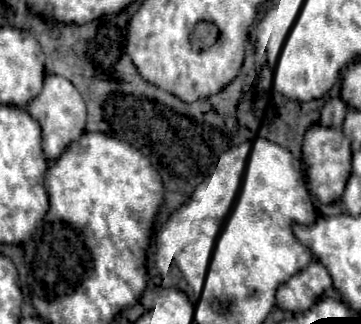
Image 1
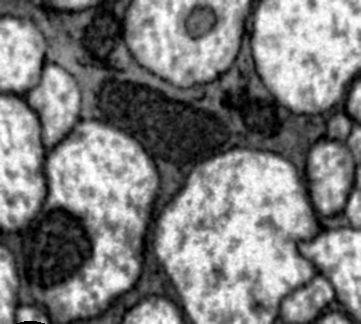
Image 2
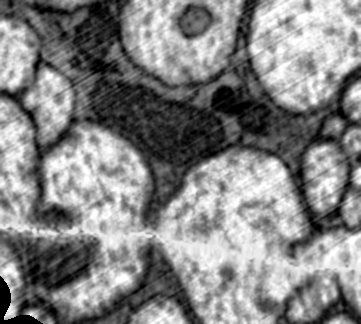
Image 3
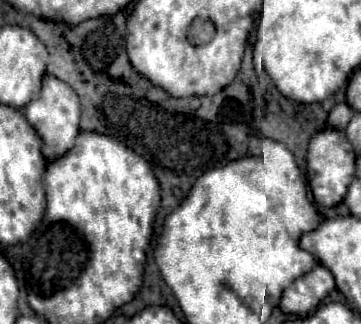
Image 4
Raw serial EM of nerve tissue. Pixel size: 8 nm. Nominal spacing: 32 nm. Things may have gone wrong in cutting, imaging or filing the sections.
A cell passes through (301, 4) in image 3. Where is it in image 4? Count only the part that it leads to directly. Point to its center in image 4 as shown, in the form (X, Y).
(311, 34)

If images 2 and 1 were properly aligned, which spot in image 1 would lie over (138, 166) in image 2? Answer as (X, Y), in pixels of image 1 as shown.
(142, 179)

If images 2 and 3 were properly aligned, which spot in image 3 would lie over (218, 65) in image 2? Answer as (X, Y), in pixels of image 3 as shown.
(212, 65)

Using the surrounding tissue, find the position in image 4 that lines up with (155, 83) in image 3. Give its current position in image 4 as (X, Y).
(161, 94)

